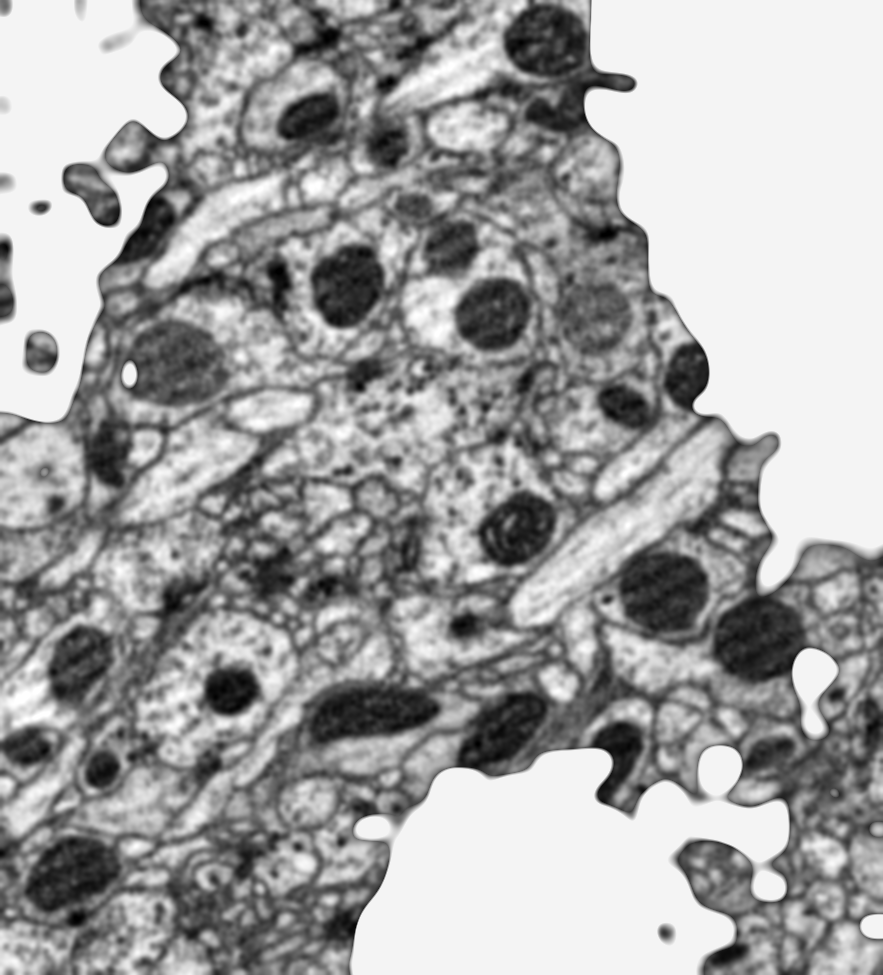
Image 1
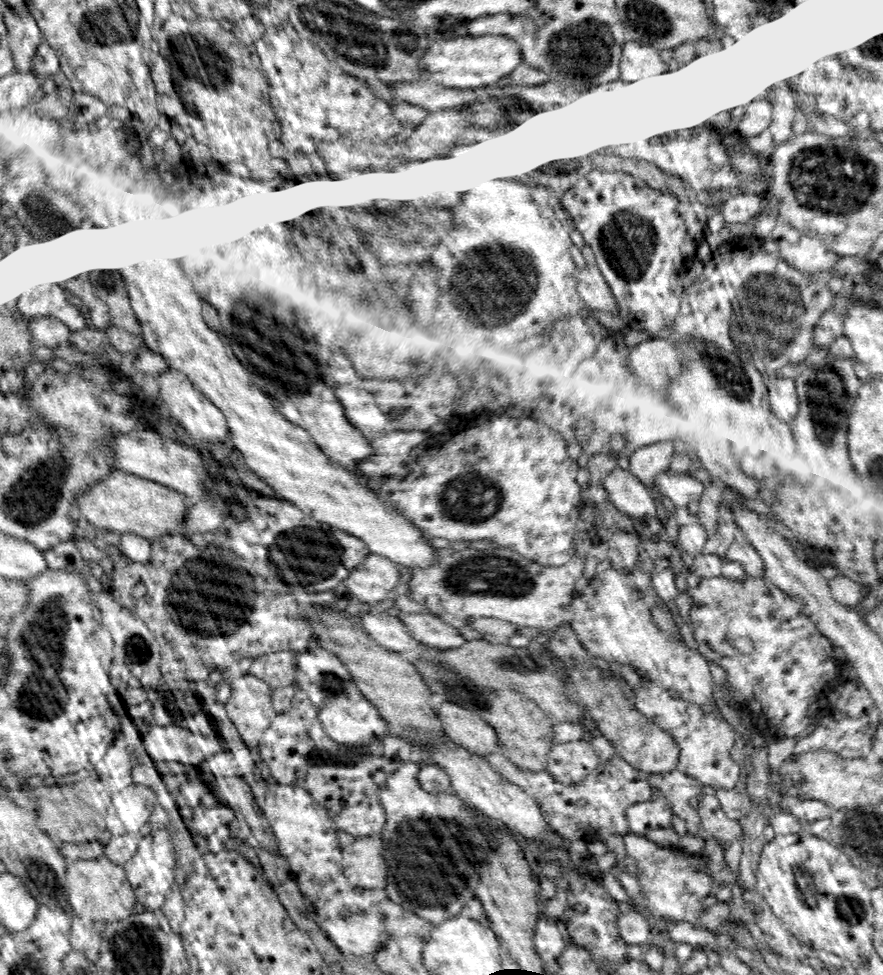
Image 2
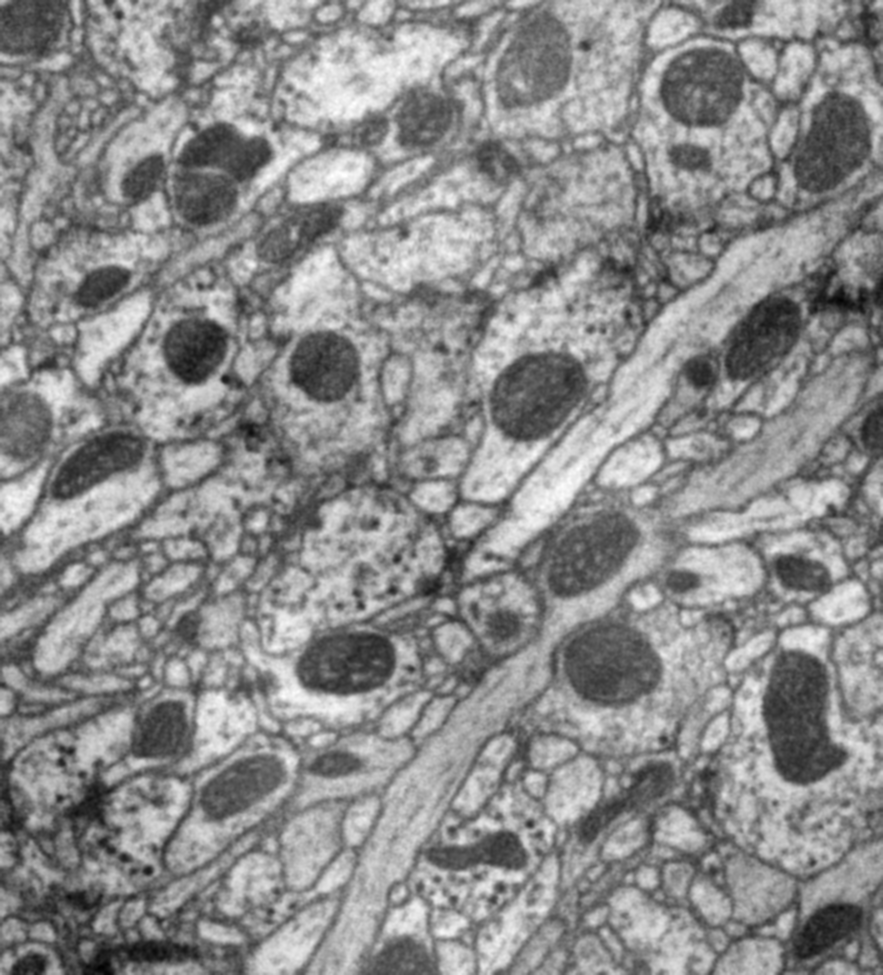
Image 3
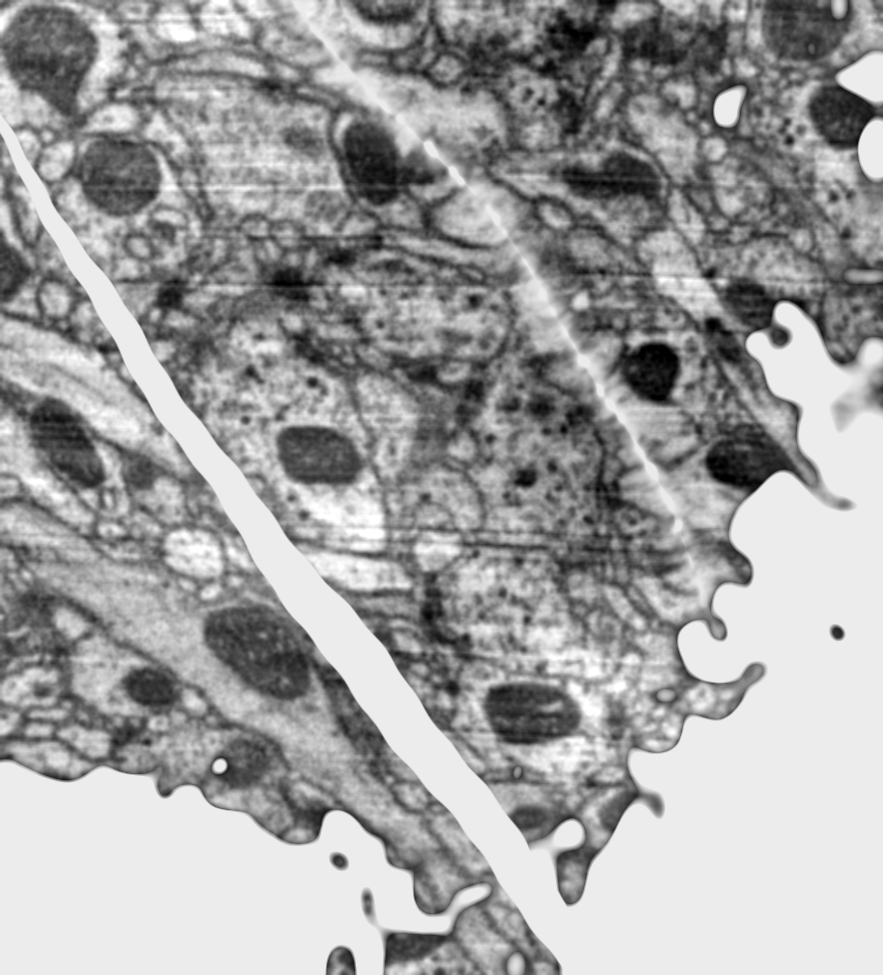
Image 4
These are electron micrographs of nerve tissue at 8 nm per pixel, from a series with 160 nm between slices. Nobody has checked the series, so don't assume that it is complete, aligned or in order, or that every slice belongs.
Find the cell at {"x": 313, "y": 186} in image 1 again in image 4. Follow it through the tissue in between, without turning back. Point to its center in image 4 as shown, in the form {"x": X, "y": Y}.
{"x": 693, "y": 225}

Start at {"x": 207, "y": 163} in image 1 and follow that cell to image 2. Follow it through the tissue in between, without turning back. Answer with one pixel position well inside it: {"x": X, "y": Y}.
{"x": 756, "y": 120}

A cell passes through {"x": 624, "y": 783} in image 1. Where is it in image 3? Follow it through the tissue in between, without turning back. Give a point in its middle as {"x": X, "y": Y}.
{"x": 484, "y": 778}

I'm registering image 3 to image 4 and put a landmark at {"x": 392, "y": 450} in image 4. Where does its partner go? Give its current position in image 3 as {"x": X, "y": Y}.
{"x": 474, "y": 387}

